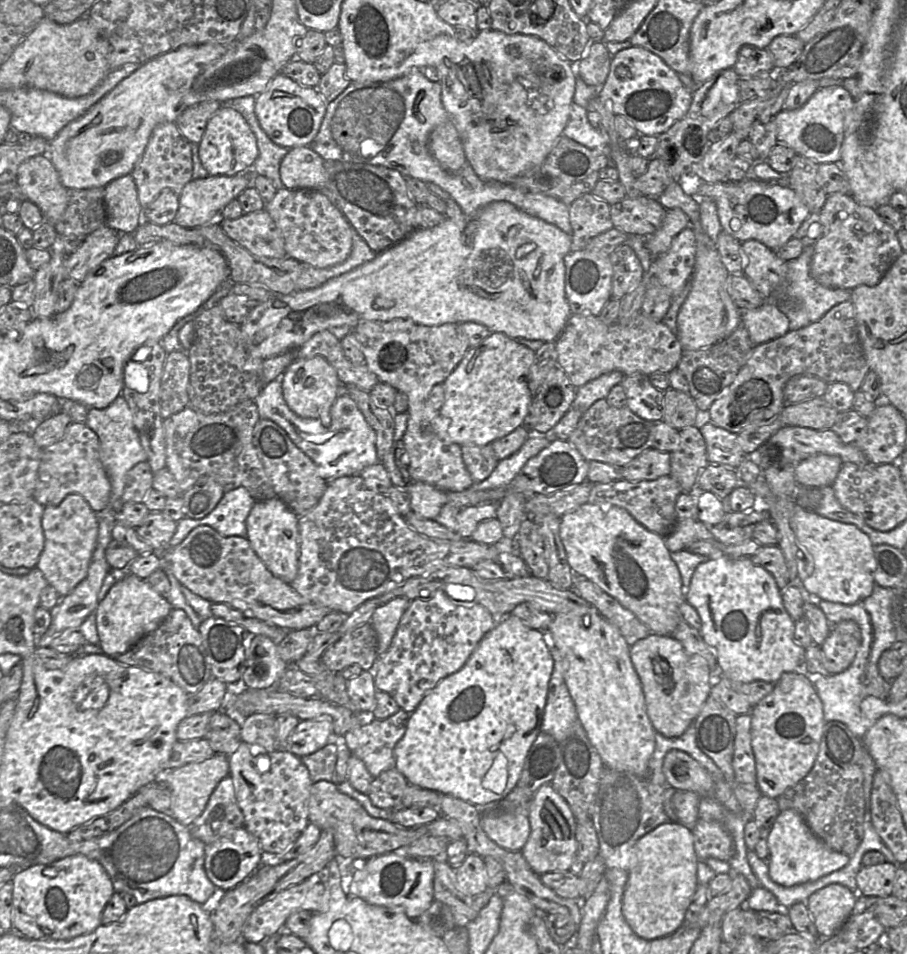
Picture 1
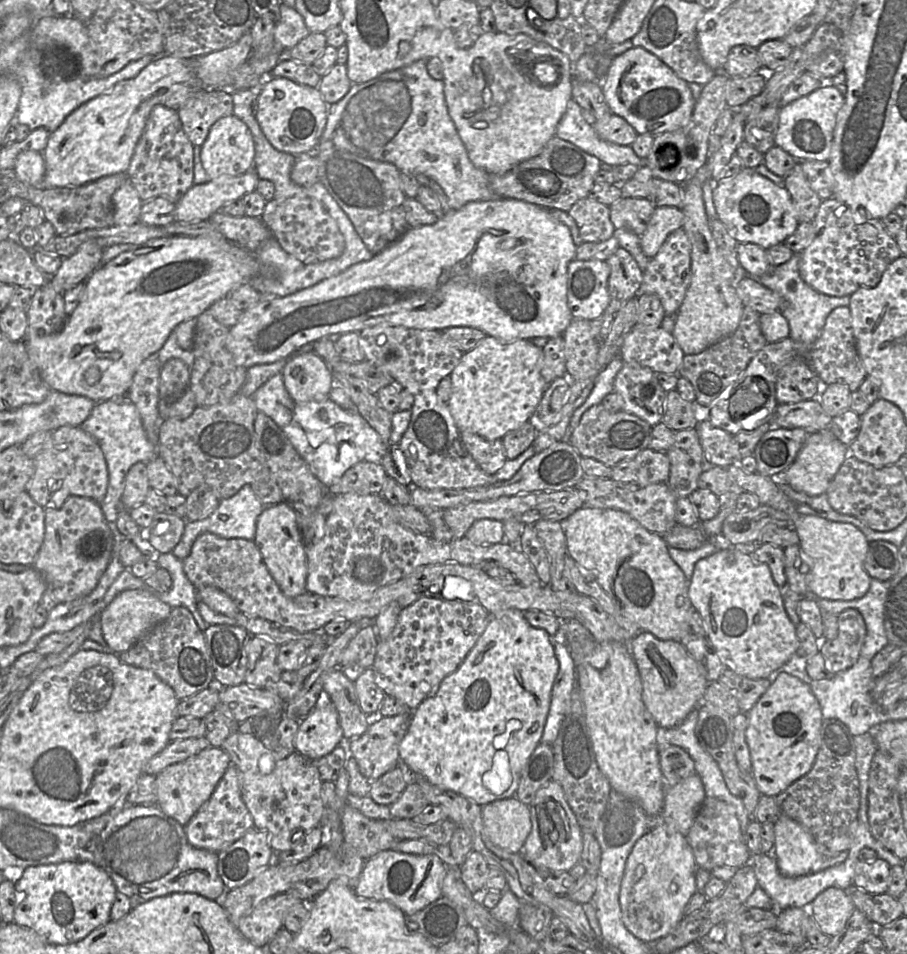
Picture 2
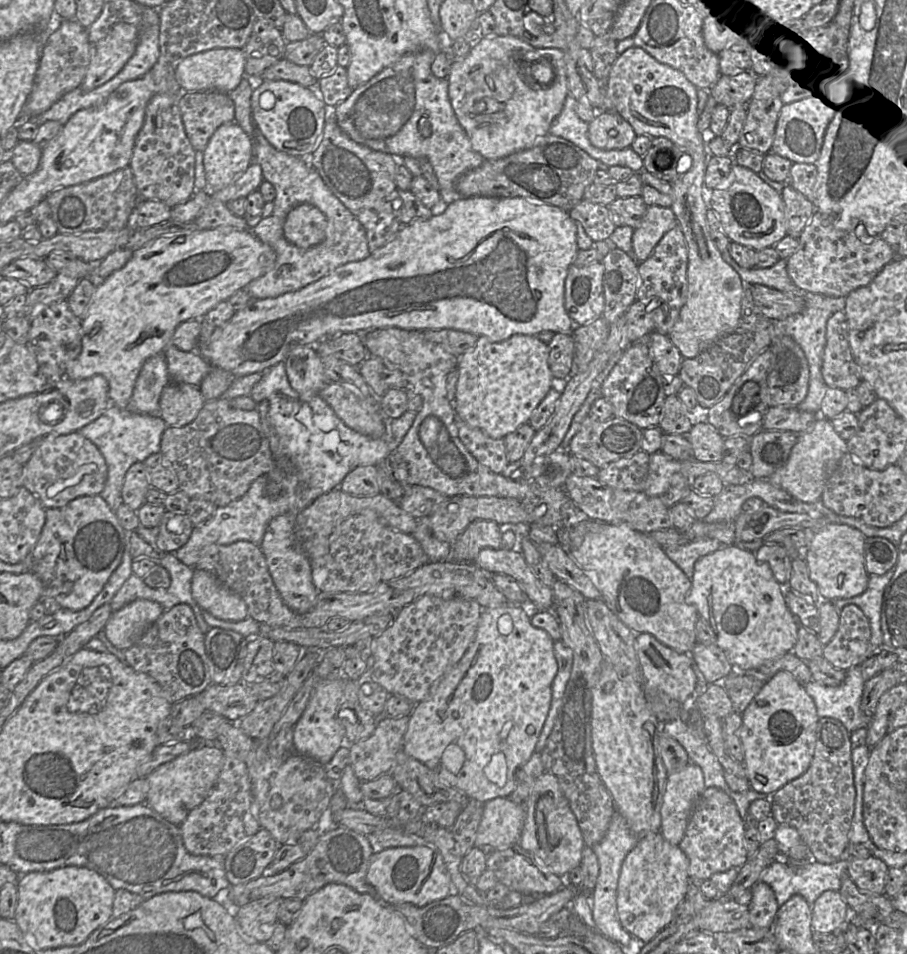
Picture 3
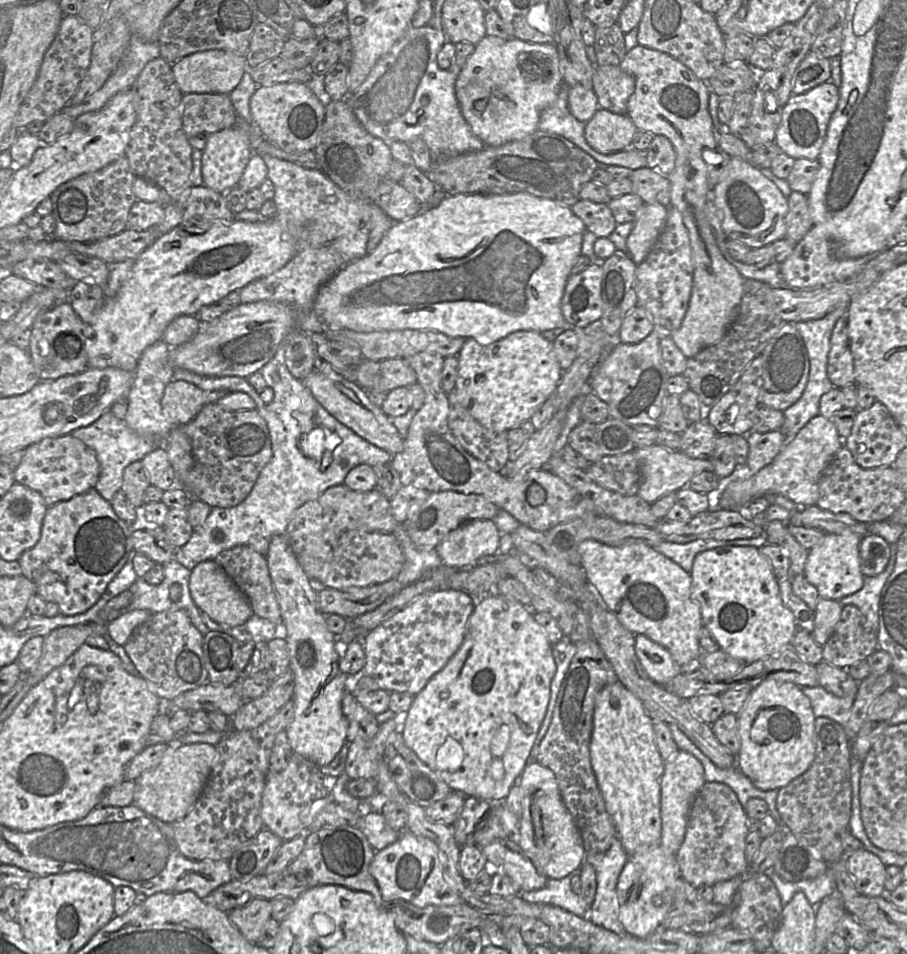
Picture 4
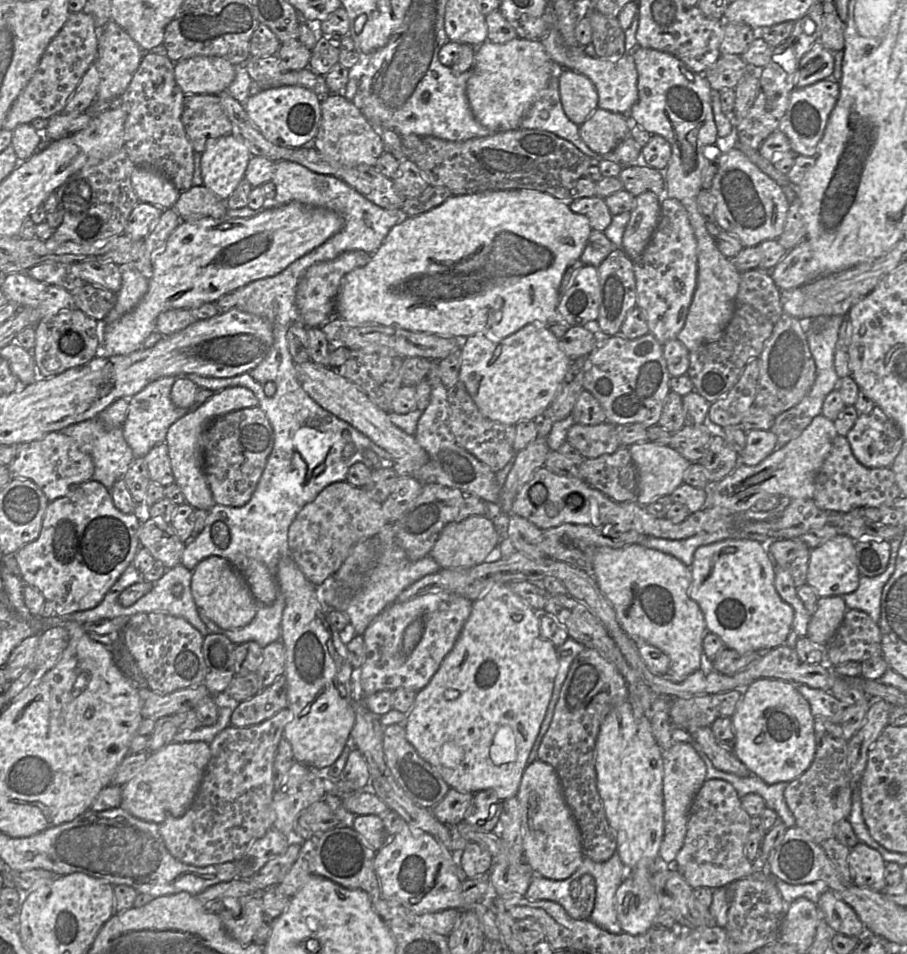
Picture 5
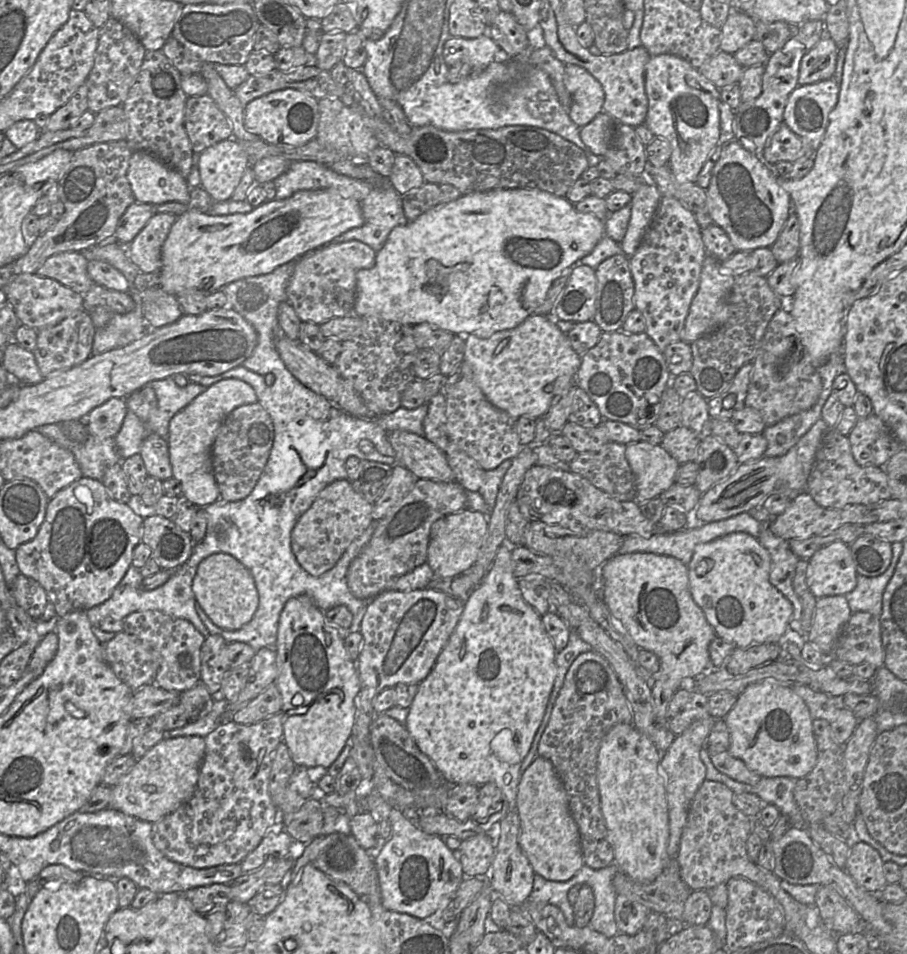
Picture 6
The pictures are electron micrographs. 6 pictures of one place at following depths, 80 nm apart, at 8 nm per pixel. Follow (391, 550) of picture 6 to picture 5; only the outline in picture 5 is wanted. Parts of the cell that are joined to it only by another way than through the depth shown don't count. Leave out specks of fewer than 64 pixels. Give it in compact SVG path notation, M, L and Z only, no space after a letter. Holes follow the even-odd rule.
M436 483L425 484L422 493L394 523L396 540L410 560L420 560L430 554L441 531L448 523L459 522L470 516L484 516L486 503L481 498L456 488Z

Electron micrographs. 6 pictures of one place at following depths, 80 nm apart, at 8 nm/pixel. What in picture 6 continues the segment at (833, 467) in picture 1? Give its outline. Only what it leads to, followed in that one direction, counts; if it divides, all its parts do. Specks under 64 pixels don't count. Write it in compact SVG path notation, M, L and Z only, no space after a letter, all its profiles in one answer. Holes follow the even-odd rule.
M820 418L786 454L778 457L763 456L757 461L738 464L727 478L719 481L702 494L693 512L687 512L688 521L685 528L696 528L709 522L747 512L756 506L762 506L764 500L778 487L806 491L816 452L828 430L826 422Z

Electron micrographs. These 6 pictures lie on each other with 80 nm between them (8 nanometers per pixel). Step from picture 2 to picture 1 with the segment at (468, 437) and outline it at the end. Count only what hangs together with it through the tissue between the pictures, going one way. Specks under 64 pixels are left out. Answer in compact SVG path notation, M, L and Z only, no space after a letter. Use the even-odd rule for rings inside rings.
M490 444L485 446L462 445L462 458L475 483L487 479L499 462Z

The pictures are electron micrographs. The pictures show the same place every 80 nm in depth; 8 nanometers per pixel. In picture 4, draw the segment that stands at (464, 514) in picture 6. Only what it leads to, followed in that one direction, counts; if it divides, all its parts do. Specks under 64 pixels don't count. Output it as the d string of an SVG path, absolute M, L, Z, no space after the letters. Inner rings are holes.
M492 519L470 520L449 532L435 549L444 565L471 568L498 553L501 535Z

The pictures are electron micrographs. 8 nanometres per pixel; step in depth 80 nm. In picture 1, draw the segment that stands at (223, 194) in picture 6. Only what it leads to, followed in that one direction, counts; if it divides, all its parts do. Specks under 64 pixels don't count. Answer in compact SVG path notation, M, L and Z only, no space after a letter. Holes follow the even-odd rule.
M222 105L209 119L198 144L199 159L210 176L234 176L250 171L258 157L254 133L244 117L230 105Z

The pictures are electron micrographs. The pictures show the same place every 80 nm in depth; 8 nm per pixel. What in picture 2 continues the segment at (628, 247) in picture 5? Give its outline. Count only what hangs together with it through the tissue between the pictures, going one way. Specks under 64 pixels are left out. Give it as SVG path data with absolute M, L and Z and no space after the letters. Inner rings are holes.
M655 207L646 231L640 236L643 253L649 259L655 257L667 237L682 228L684 215L676 207Z

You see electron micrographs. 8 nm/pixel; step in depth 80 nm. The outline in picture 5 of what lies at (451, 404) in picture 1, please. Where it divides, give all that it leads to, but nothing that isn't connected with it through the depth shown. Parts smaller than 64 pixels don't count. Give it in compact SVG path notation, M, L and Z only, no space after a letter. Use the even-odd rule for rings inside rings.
M533 322L500 341L489 340L482 334L465 338L461 342L459 380L464 383L484 417L515 426L520 421L534 420L550 406L571 362L561 349L559 339L550 331L549 326Z

